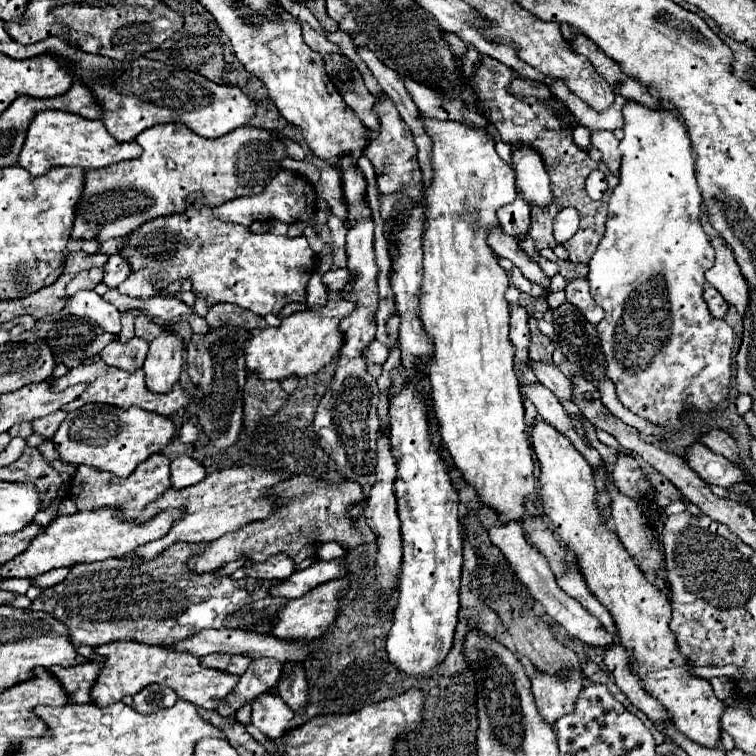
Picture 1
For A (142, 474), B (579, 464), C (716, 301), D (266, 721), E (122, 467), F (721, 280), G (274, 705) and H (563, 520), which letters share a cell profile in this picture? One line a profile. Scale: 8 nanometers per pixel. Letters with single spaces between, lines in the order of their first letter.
A
B H
C
D G
E
F

